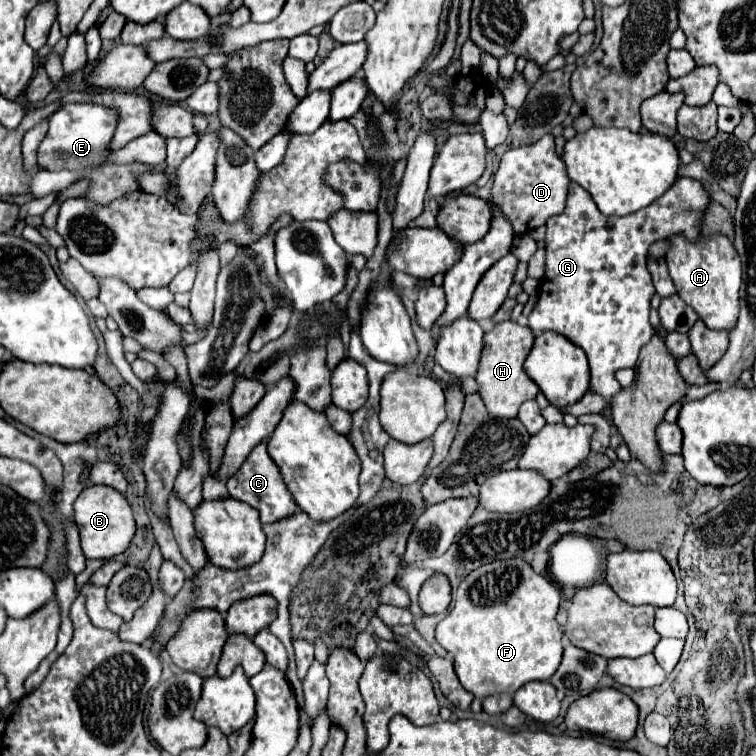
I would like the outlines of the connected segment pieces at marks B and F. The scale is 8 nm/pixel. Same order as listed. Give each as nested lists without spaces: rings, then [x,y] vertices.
[[[89,486],[75,502],[75,522],[81,534],[81,548],[87,558],[109,560],[123,554],[135,536],[135,520],[131,508],[121,492],[111,486]]]
[[[519,558],[483,564],[469,572],[457,588],[453,610],[449,610],[449,614],[437,624],[437,642],[453,654],[455,672],[463,688],[473,696],[485,698],[501,692],[513,694],[531,680],[549,680],[555,674],[563,654],[563,634],[555,622],[559,596],[561,594],[557,586],[553,586],[547,578],[537,574],[531,564]]]

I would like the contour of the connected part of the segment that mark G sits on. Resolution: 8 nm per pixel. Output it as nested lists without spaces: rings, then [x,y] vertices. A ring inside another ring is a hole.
[[[677,178],[675,184],[659,200],[655,200],[655,204],[651,204],[651,208],[643,208],[643,212],[635,212],[635,216],[619,216],[619,220],[611,216],[611,220],[607,220],[607,216],[603,216],[595,208],[591,196],[587,196],[587,192],[583,192],[583,188],[579,188],[577,184],[571,184],[565,210],[547,220],[545,278],[539,284],[539,300],[529,316],[529,328],[535,334],[541,334],[545,330],[563,334],[567,340],[583,348],[591,366],[591,390],[601,394],[603,398],[611,398],[619,392],[621,386],[615,380],[615,372],[619,368],[633,368],[639,350],[655,334],[655,328],[649,324],[649,298],[655,292],[645,264],[649,244],[679,232],[683,232],[689,240],[699,238],[699,222],[707,202],[709,196],[697,180]],[[683,210],[695,212],[693,216],[697,218],[697,230],[687,230],[687,224],[675,224],[675,216],[687,222],[687,214],[683,214]]]

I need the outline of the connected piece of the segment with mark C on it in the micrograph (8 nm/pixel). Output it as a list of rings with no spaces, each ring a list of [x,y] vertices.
[[[265,442],[255,446],[251,450],[251,454],[247,456],[243,468],[239,468],[239,472],[227,480],[227,490],[229,490],[229,496],[233,496],[237,500],[243,500],[243,502],[251,504],[253,508],[257,508],[263,524],[269,524],[269,522],[281,520],[285,516],[291,516],[297,510],[297,504],[295,504],[291,492],[287,492],[287,488],[283,484],[283,478],[281,478],[281,472],[275,466],[275,462],[271,460]]]

